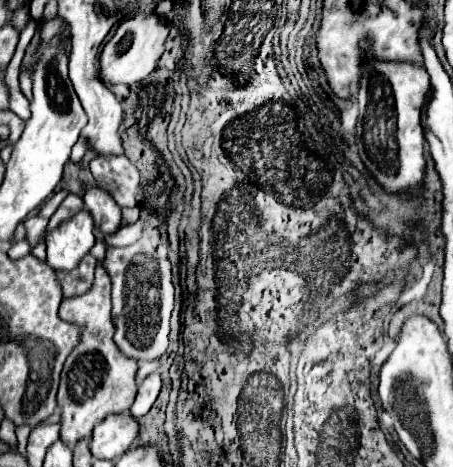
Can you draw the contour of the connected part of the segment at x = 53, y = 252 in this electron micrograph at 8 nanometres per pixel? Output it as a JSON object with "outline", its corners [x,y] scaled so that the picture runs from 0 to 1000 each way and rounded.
{"outline":[[[185,445],[159,467],[132,475],[119,493],[102,497],[106,570],[119,578],[168,574],[181,548],[203,535],[208,518],[208,475]]]}

